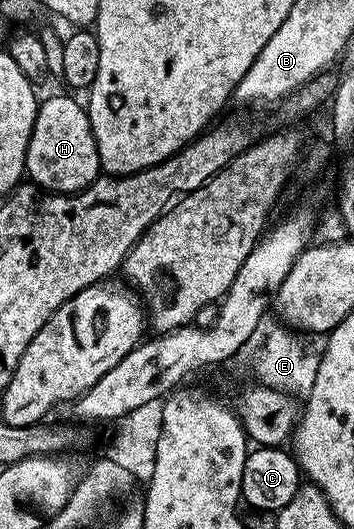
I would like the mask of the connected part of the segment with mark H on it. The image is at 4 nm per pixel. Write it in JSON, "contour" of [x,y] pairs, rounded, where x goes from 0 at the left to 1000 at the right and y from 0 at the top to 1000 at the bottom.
{"contour":[[[189,176],[113,193],[93,251],[82,259],[73,336],[127,361],[209,365],[240,359],[282,329],[274,267],[263,259],[243,200],[226,189],[220,195],[198,187]]]}

